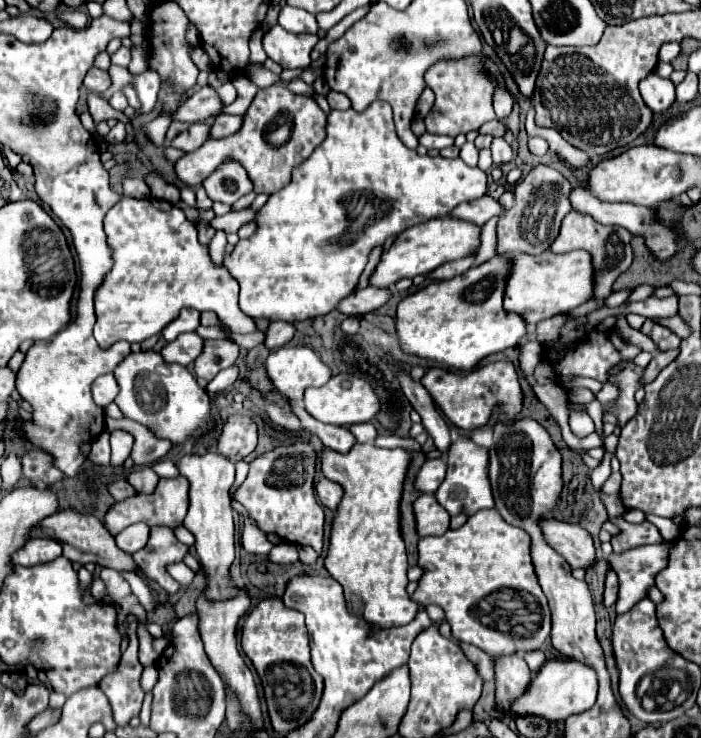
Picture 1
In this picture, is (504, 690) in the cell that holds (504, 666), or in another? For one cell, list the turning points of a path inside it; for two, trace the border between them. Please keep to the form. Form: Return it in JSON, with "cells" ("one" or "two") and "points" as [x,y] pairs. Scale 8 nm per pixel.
{"cells":"one","points":[[503,679]]}

